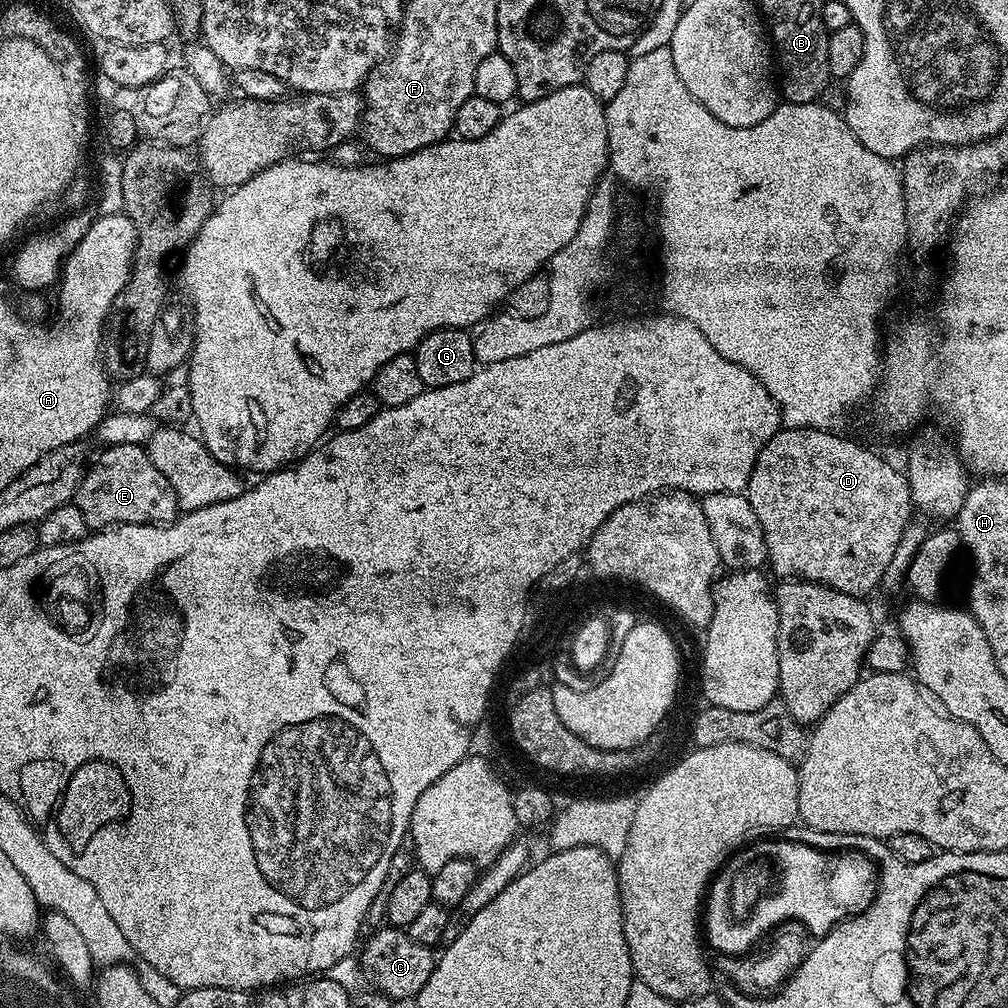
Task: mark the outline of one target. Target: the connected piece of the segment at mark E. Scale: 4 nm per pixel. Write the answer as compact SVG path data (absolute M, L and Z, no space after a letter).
M114 445L100 453L97 460L95 457L91 461L74 497L89 529L103 530L118 524L170 524L176 519L174 490L141 445Z

